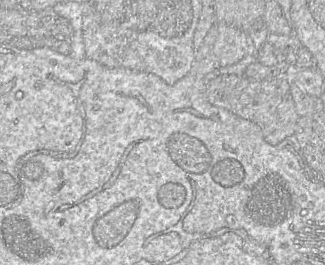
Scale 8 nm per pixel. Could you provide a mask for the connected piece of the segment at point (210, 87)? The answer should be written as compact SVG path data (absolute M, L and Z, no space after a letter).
M221 75L207 83L206 97L211 105L257 124L264 140L270 145L277 145L295 134L300 117L291 96L291 83L289 77L255 81L244 75Z

